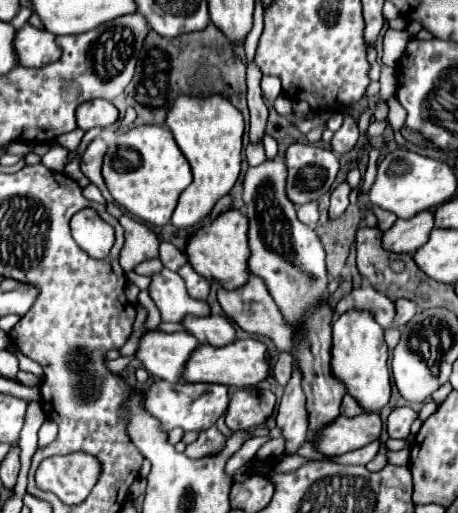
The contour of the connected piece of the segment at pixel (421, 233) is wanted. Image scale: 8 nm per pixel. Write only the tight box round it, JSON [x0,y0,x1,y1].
[386,210,434,252]

